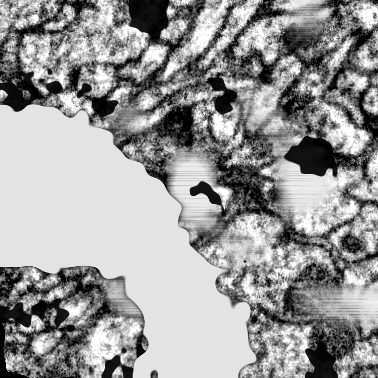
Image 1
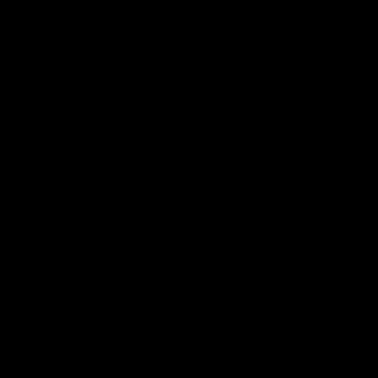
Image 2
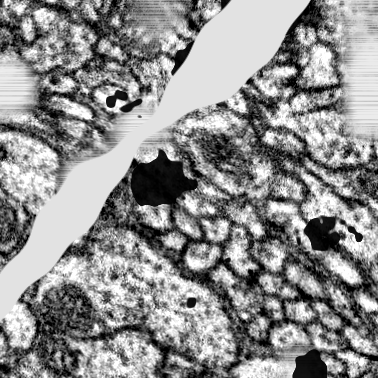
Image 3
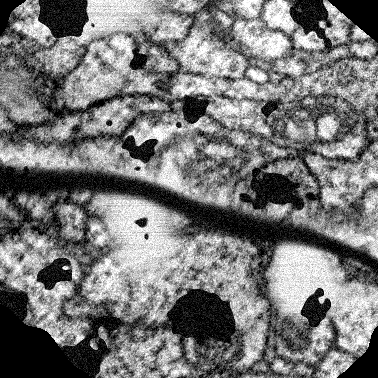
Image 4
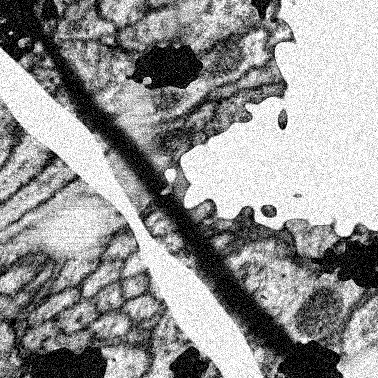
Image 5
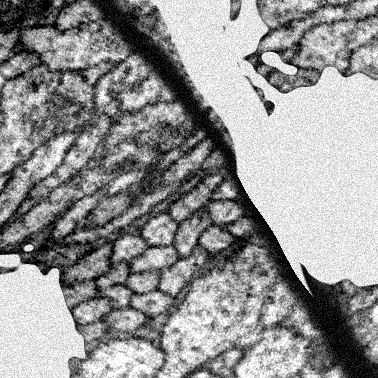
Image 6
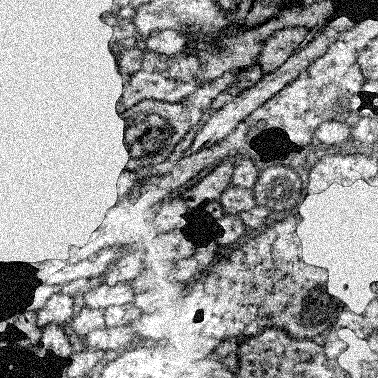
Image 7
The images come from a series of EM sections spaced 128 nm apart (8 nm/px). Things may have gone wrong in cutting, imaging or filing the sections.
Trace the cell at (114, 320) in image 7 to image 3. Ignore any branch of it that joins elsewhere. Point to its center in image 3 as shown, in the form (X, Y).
(322, 339)

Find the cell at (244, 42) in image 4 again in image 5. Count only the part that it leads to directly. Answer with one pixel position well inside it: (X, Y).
(159, 25)

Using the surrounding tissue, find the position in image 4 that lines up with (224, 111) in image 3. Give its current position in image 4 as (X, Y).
(231, 118)

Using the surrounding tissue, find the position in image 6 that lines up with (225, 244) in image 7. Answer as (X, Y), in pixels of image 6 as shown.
(221, 256)

